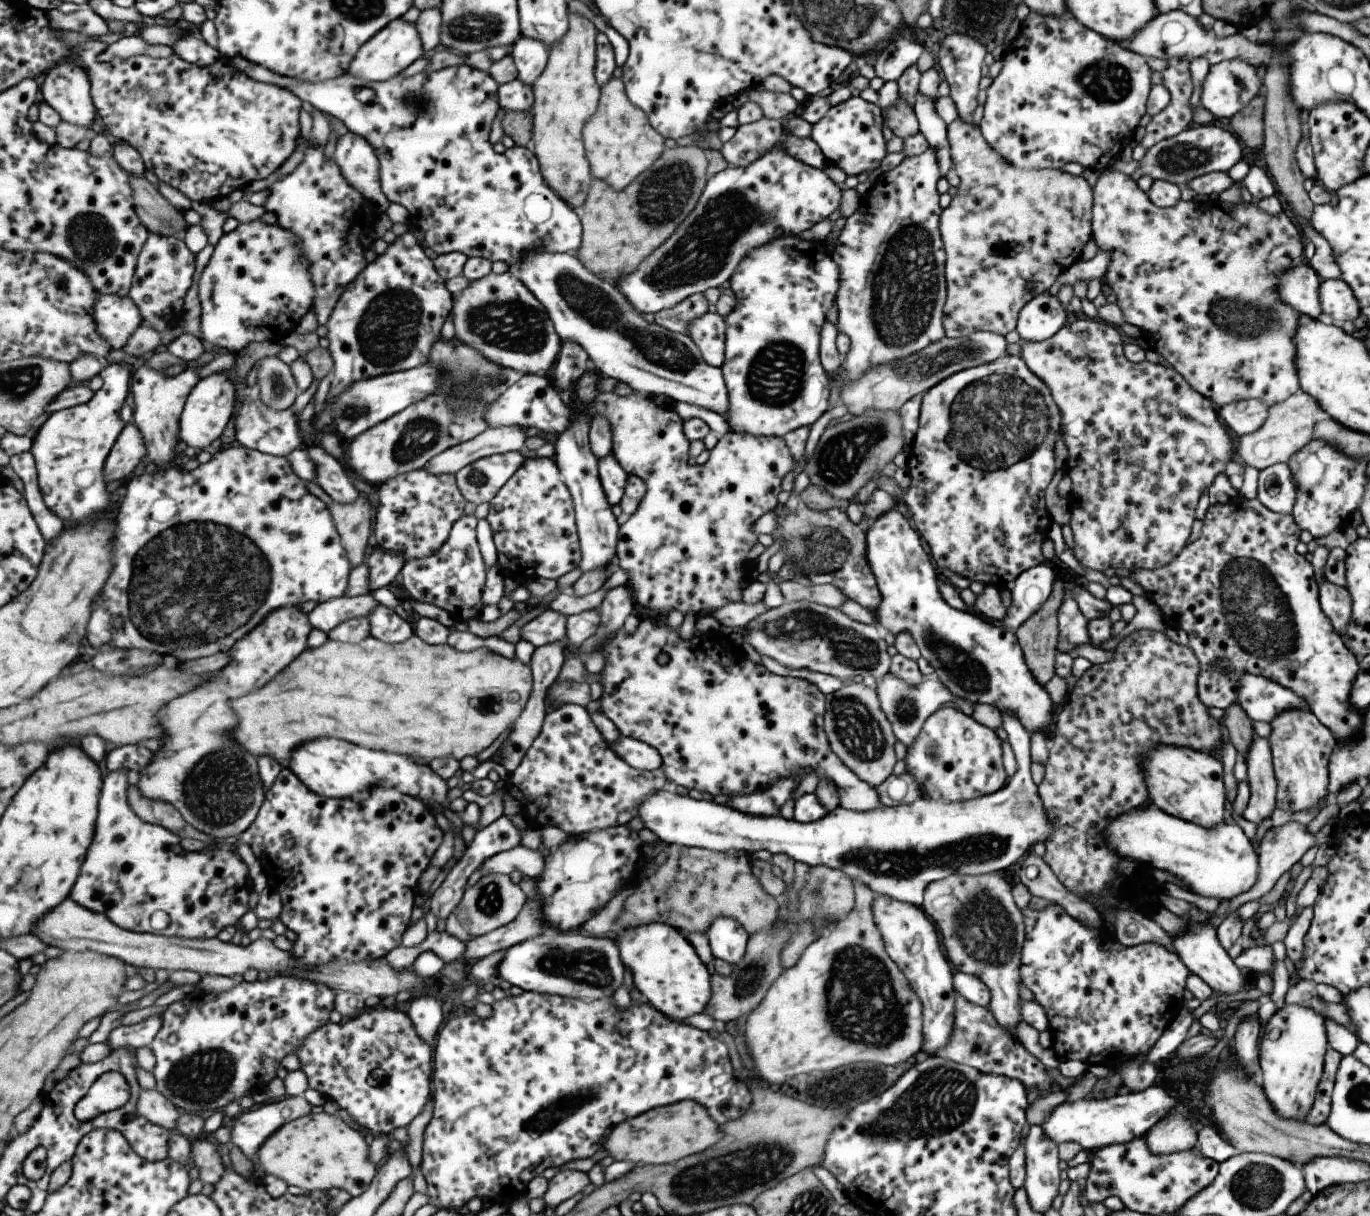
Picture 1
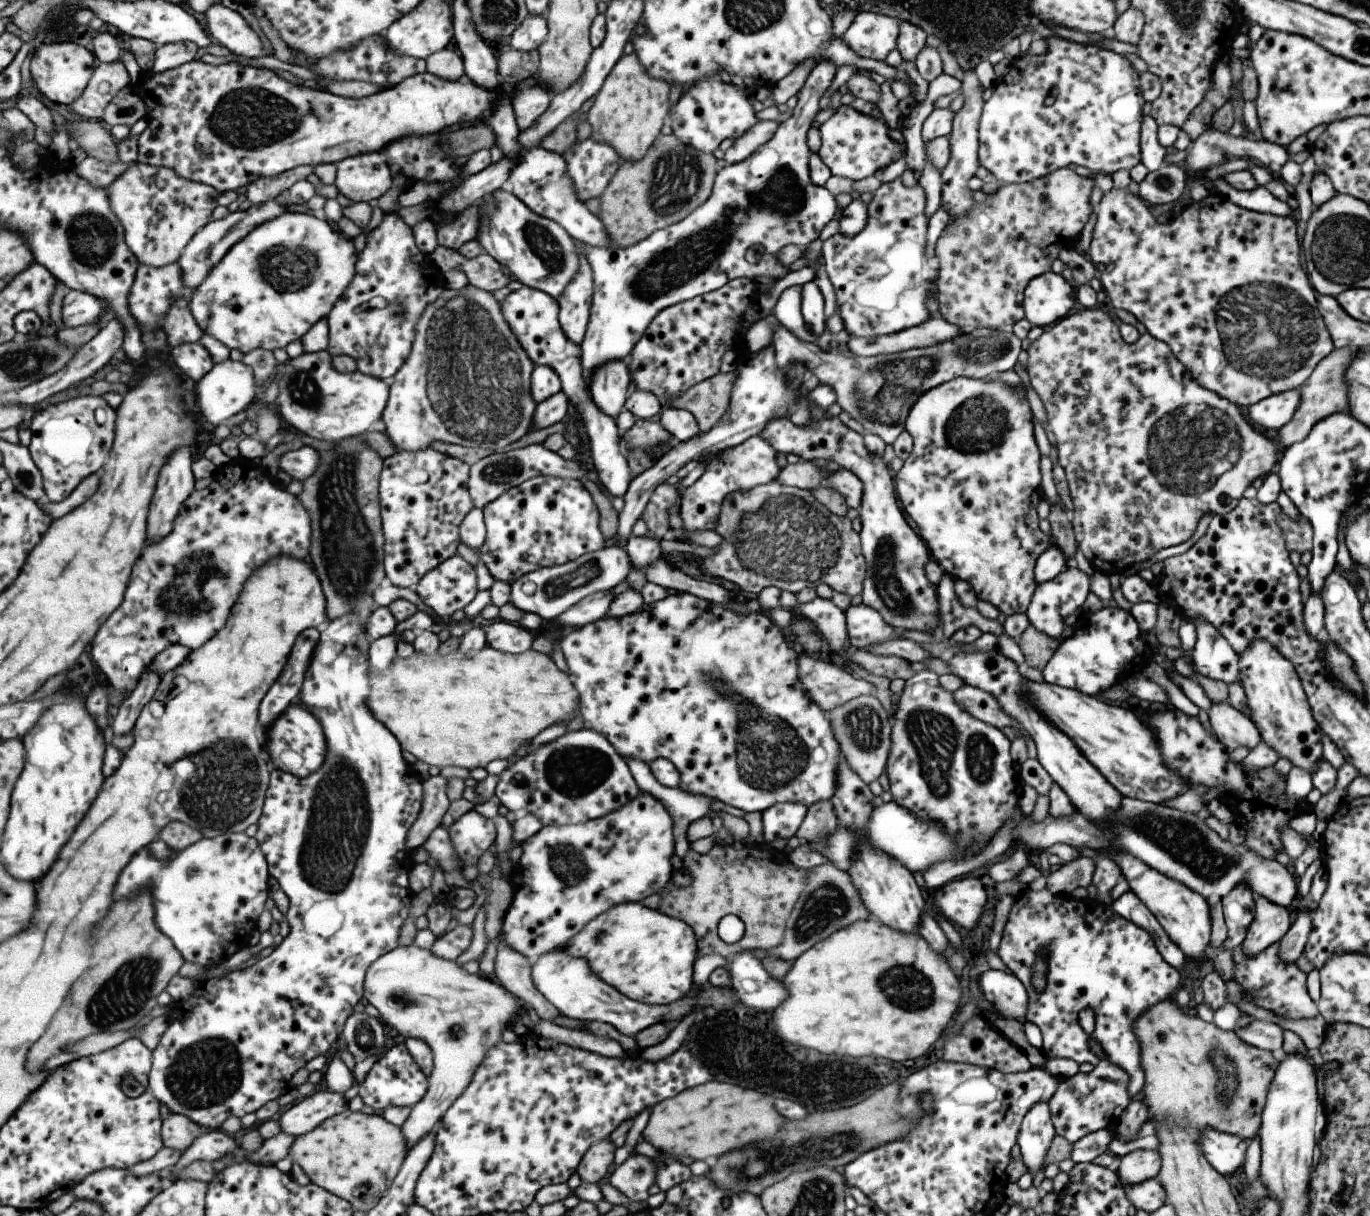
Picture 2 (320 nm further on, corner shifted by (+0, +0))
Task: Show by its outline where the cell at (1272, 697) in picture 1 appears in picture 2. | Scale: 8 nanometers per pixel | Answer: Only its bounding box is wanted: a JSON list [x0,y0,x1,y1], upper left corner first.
[1184,618,1238,683]

